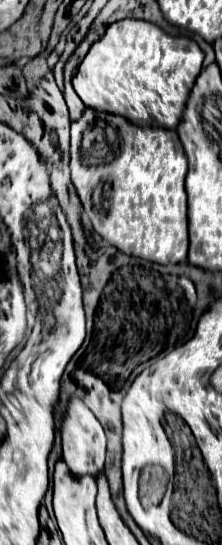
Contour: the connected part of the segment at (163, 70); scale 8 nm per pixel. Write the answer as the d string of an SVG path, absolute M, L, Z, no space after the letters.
M119 20L91 44L73 76L73 88L89 108L119 114L137 126L175 130L201 64L203 52L191 38L171 36L147 20Z

